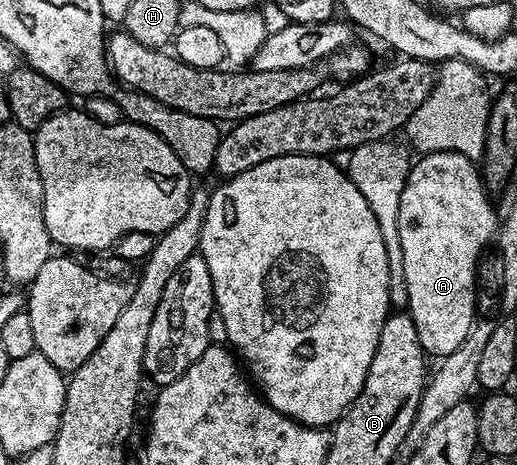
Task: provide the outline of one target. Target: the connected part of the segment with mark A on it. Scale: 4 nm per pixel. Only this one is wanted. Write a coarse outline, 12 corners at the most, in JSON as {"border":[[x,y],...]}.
{"border":[[415,161],[397,228],[406,312],[428,358],[477,320],[497,213],[480,166]]}

